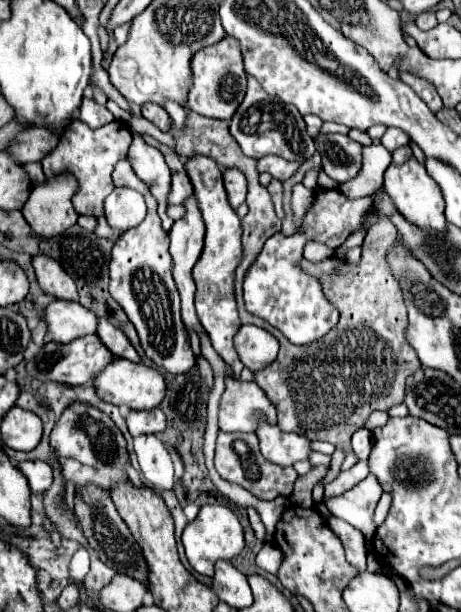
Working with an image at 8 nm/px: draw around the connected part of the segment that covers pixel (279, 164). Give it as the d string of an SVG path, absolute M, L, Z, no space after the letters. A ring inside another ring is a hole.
M264 156L258 160L258 170L260 172L270 172L272 178L276 180L288 180L292 178L300 168L300 162L290 162L290 160L284 160L280 156Z

